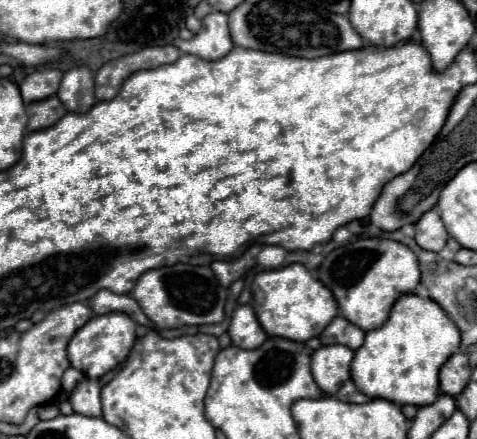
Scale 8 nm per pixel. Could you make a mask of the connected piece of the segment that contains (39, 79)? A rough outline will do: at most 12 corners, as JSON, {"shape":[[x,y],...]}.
{"shape":[[44,68],[20,84],[24,102],[58,92],[62,72]]}

